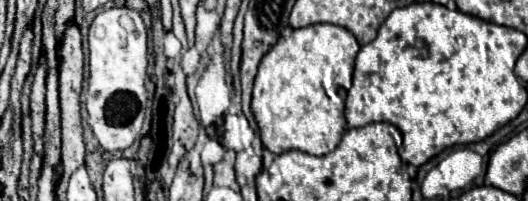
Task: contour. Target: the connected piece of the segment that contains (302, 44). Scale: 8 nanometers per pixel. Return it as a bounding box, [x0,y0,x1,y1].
[252,24,360,156]

